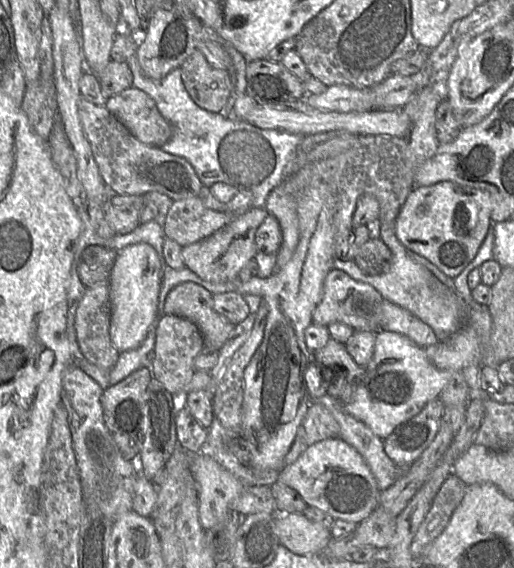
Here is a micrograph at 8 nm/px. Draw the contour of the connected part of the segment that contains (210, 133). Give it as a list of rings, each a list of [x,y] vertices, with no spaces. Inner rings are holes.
[[[136,54],[130,56],[126,63],[133,75],[132,87],[144,91],[154,100],[158,111],[173,129],[170,139],[161,146],[161,149],[186,159],[195,169],[202,185],[210,187],[217,182],[227,183],[238,191],[250,192],[253,197],[252,208],[264,208],[270,193],[287,176],[288,166],[295,158],[296,150],[304,136],[284,130],[257,127],[242,119],[228,118],[222,113],[200,108],[186,91],[180,68],[171,71],[161,80],[153,80],[142,72]]]

